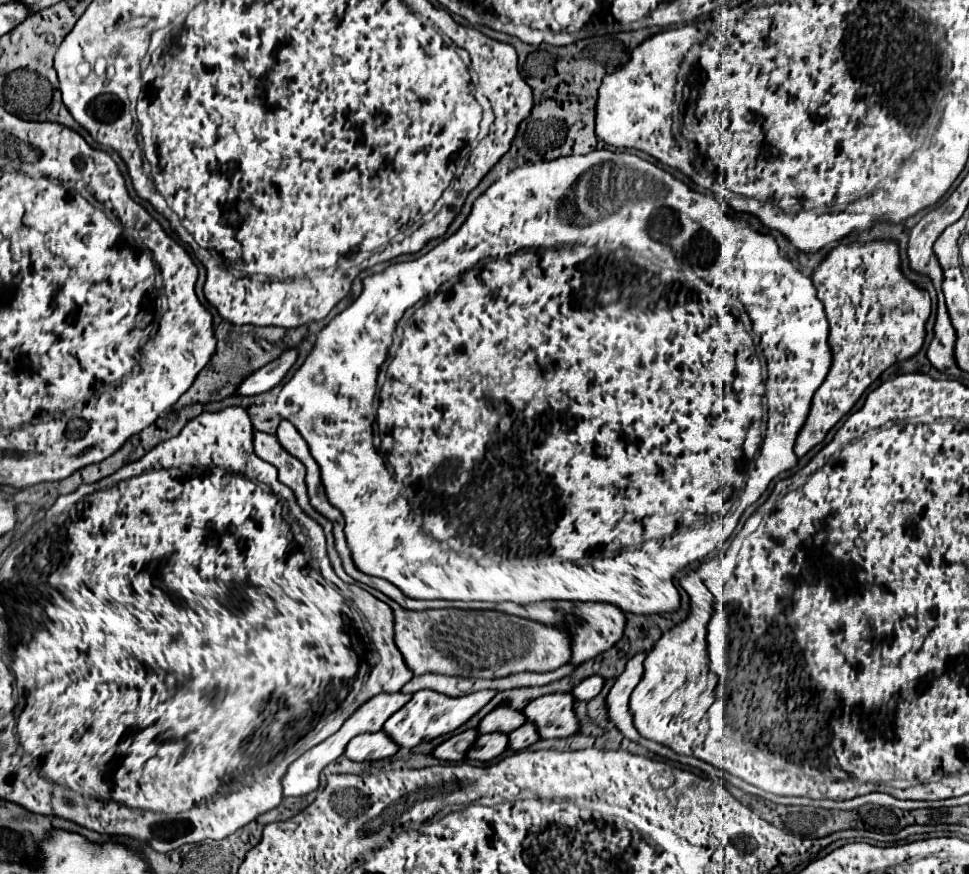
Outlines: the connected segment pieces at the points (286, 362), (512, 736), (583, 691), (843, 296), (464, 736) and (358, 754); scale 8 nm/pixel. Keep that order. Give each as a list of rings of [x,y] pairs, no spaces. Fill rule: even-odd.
[[[286,349],[276,361],[264,365],[264,369],[258,369],[256,373],[252,373],[252,377],[244,379],[236,395],[258,395],[258,393],[270,391],[282,381],[286,371],[294,365],[296,357],[298,357],[296,349]]]
[[[524,723],[520,729],[508,733],[508,741],[510,741],[510,749],[520,751],[520,749],[528,749],[532,743],[536,743],[540,737],[536,733],[536,727],[532,723]]]
[[[592,675],[584,681],[580,681],[576,685],[576,689],[572,689],[572,695],[574,695],[576,701],[590,701],[592,697],[596,697],[600,693],[602,685],[604,685],[604,679],[598,677],[598,675]]]
[[[872,241],[872,243],[852,243],[838,245],[832,253],[818,265],[812,275],[814,287],[818,291],[818,299],[826,307],[826,315],[830,321],[830,349],[834,355],[832,369],[812,401],[812,413],[808,415],[798,439],[796,439],[796,455],[804,457],[814,445],[822,443],[826,433],[854,407],[860,395],[874,383],[890,365],[910,359],[924,345],[924,325],[930,317],[930,295],[920,291],[914,283],[910,283],[900,271],[900,255],[898,245],[894,241]]]
[[[462,731],[462,733],[456,733],[452,735],[450,739],[442,741],[438,747],[434,747],[432,755],[436,759],[442,759],[442,761],[462,761],[466,757],[466,751],[470,749],[470,745],[474,743],[476,739],[476,731]]]
[[[382,731],[376,733],[362,733],[354,737],[348,745],[344,755],[352,761],[376,761],[392,757],[398,751],[398,745]]]

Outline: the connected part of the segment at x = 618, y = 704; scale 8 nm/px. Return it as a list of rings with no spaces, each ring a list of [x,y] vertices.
[[[638,653],[636,657],[632,657],[624,669],[624,673],[616,679],[616,683],[612,685],[610,693],[606,695],[606,707],[608,707],[608,719],[616,725],[616,729],[620,729],[620,733],[624,733],[624,737],[640,743],[642,747],[666,757],[666,759],[672,759],[672,761],[678,761],[684,765],[684,757],[674,753],[672,749],[660,745],[660,743],[654,743],[654,741],[648,741],[644,739],[634,723],[632,723],[632,715],[628,713],[628,699],[630,699],[630,693],[632,689],[638,685],[638,681],[642,679],[642,661],[644,661],[646,653]]]

